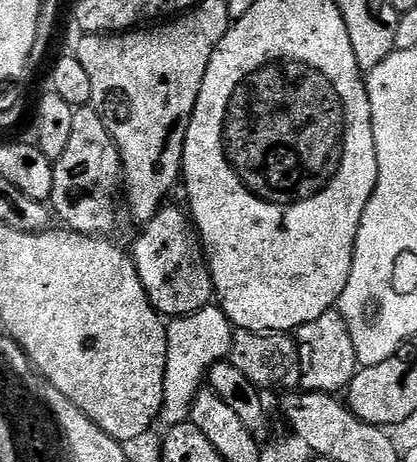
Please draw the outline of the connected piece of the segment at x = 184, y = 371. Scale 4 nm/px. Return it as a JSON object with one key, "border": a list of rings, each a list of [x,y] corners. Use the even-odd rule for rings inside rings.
{"border":[[[212,304],[191,315],[174,317],[165,329],[167,360],[163,374],[163,406],[158,421],[165,428],[184,424],[189,419],[190,406],[213,364],[224,361],[230,352],[234,328],[220,305]]]}

